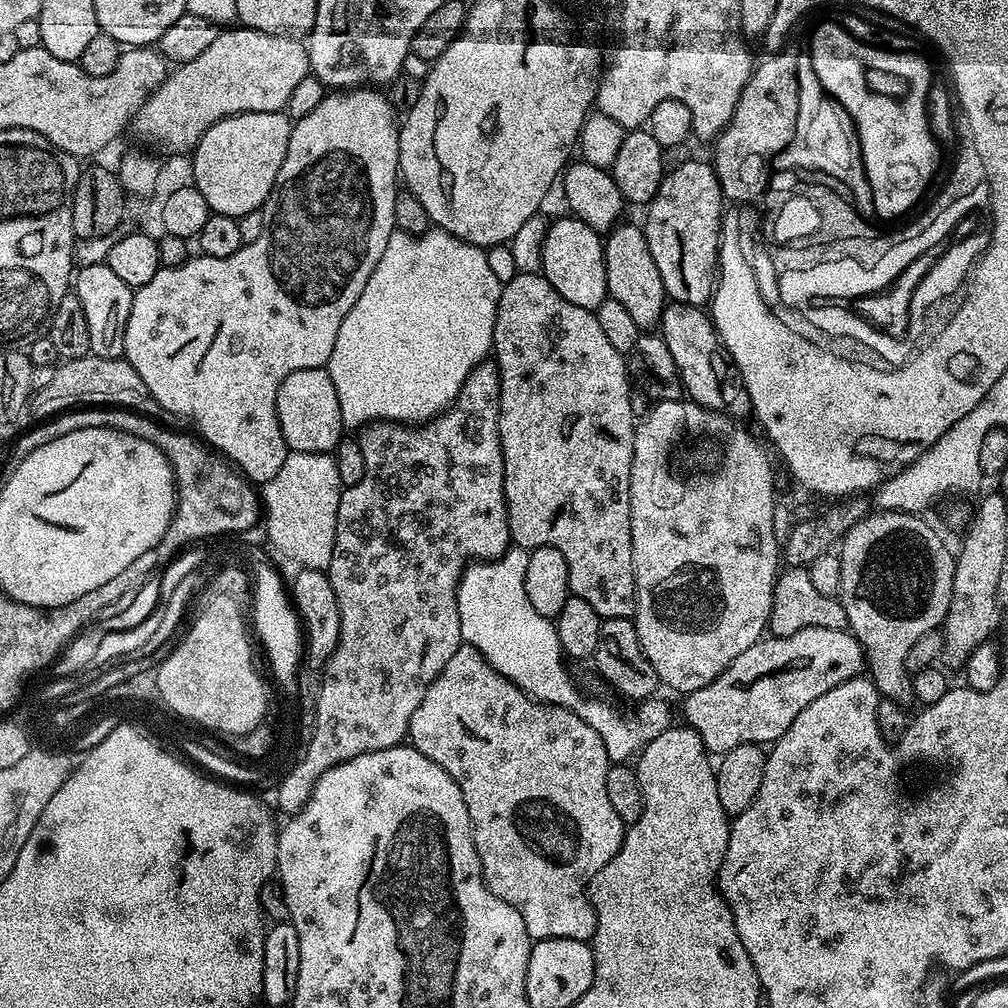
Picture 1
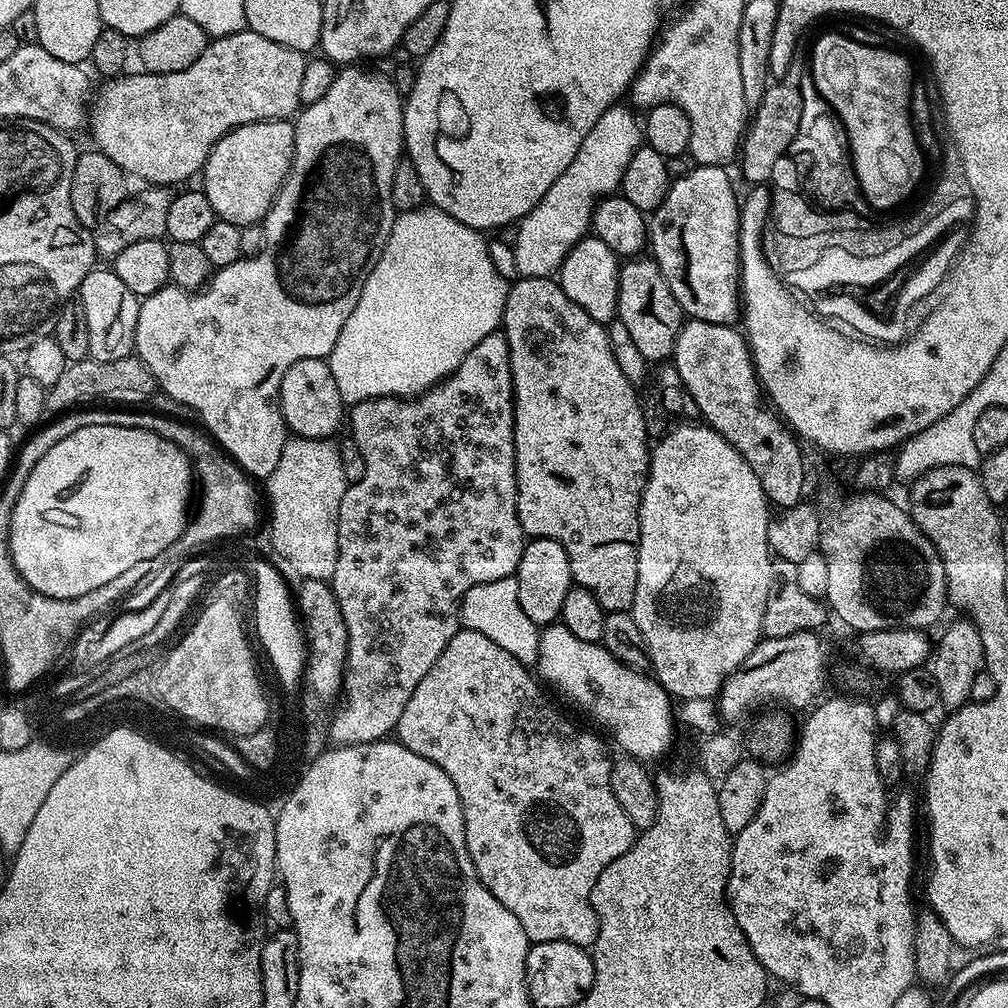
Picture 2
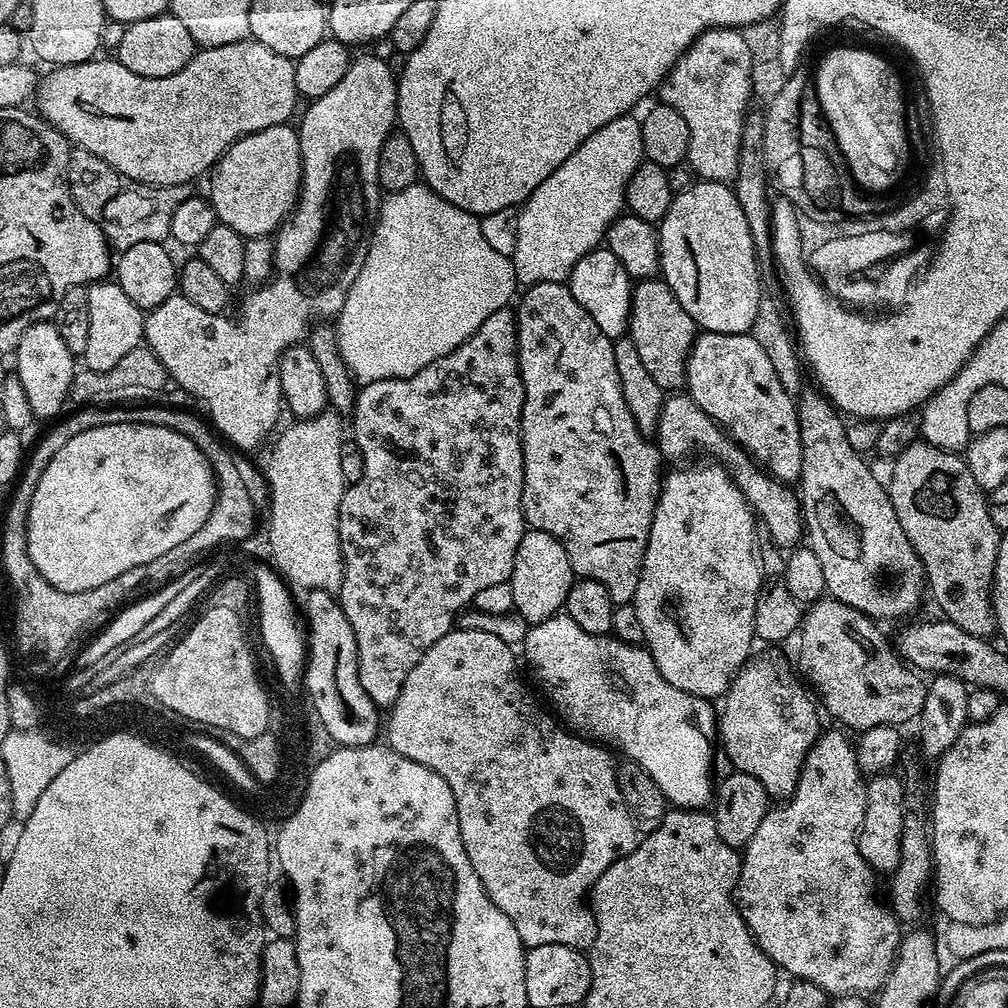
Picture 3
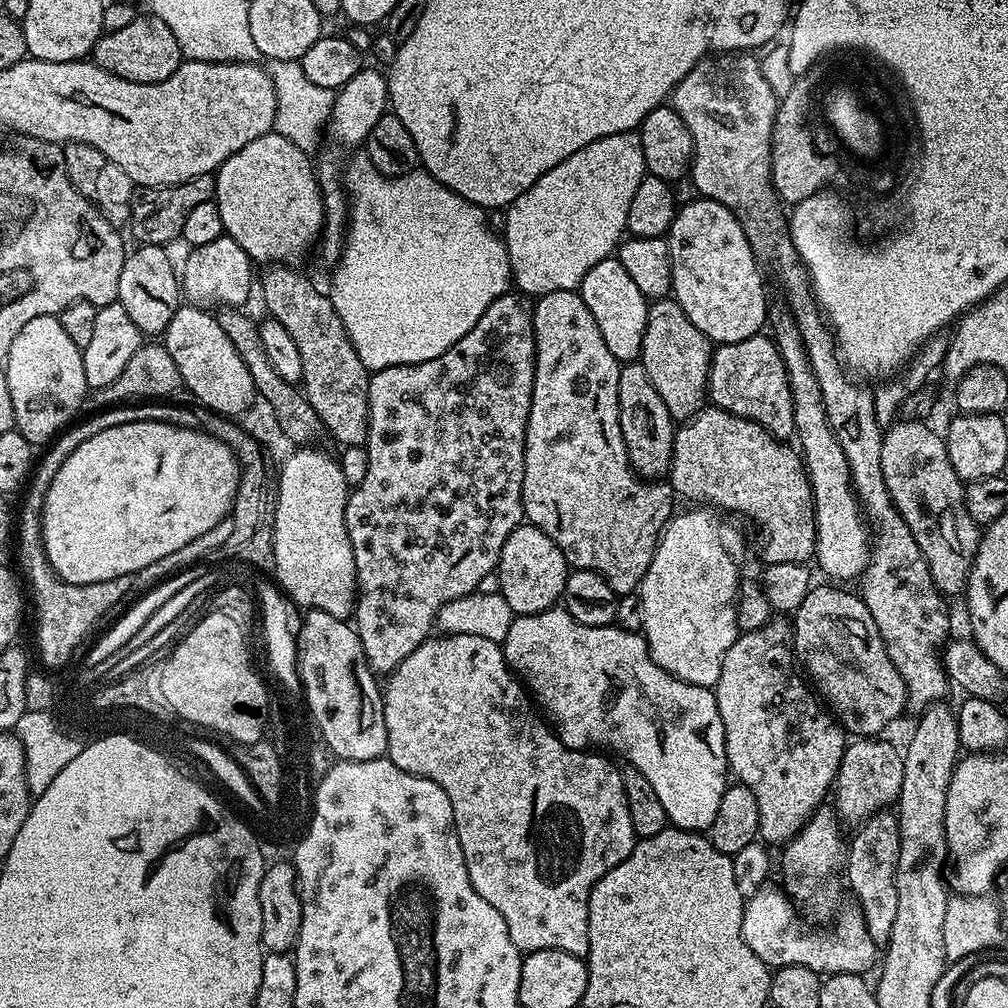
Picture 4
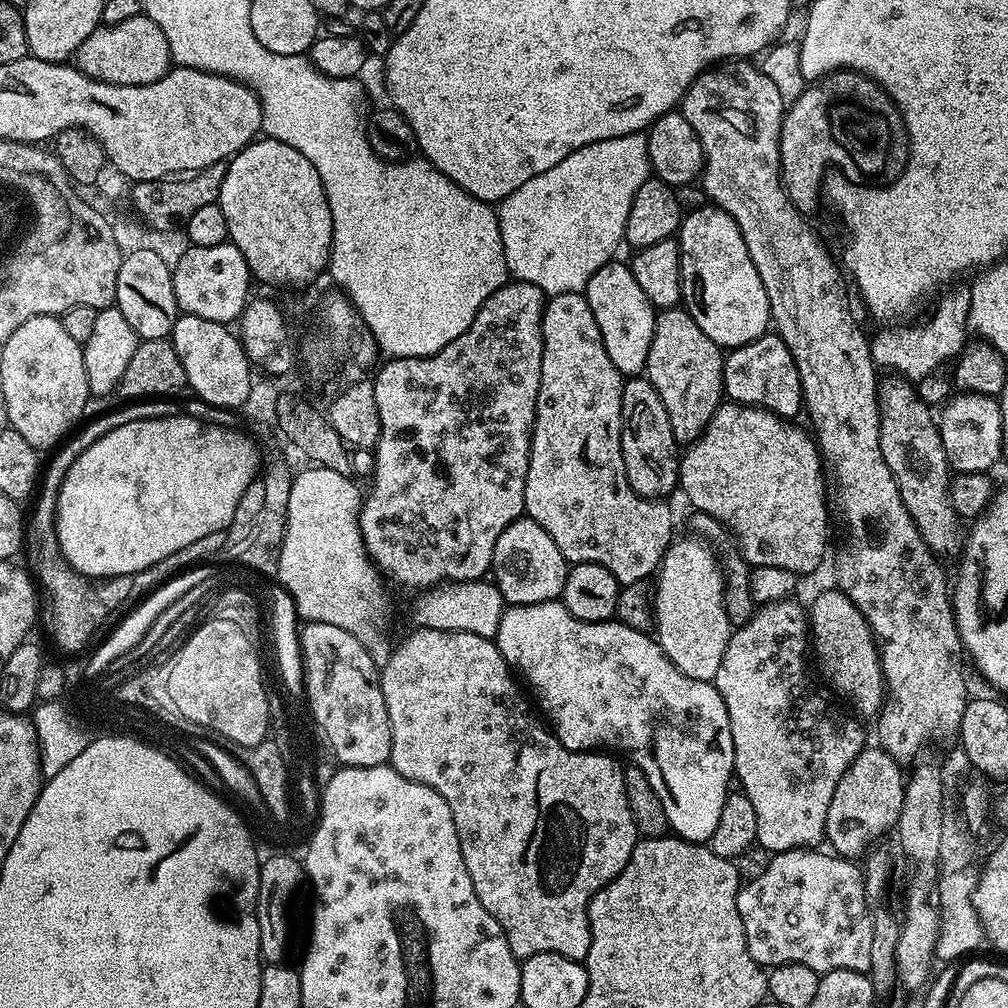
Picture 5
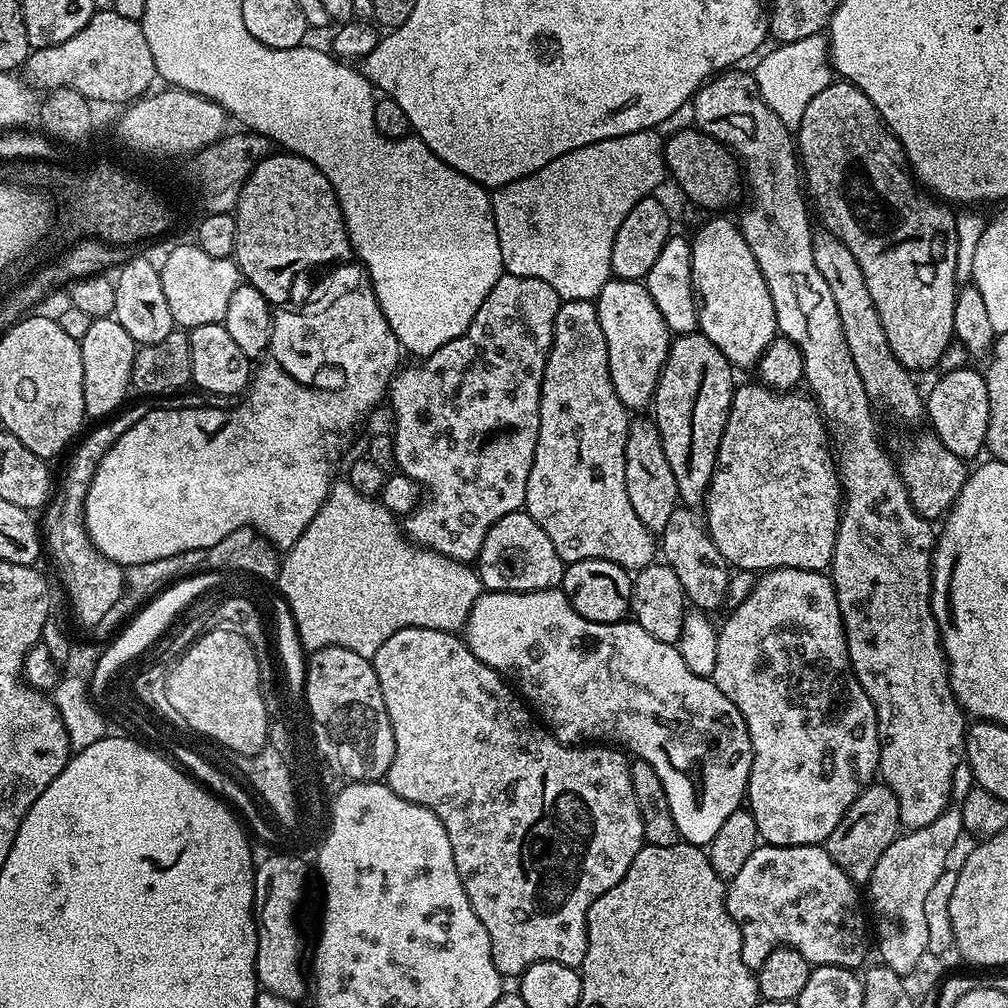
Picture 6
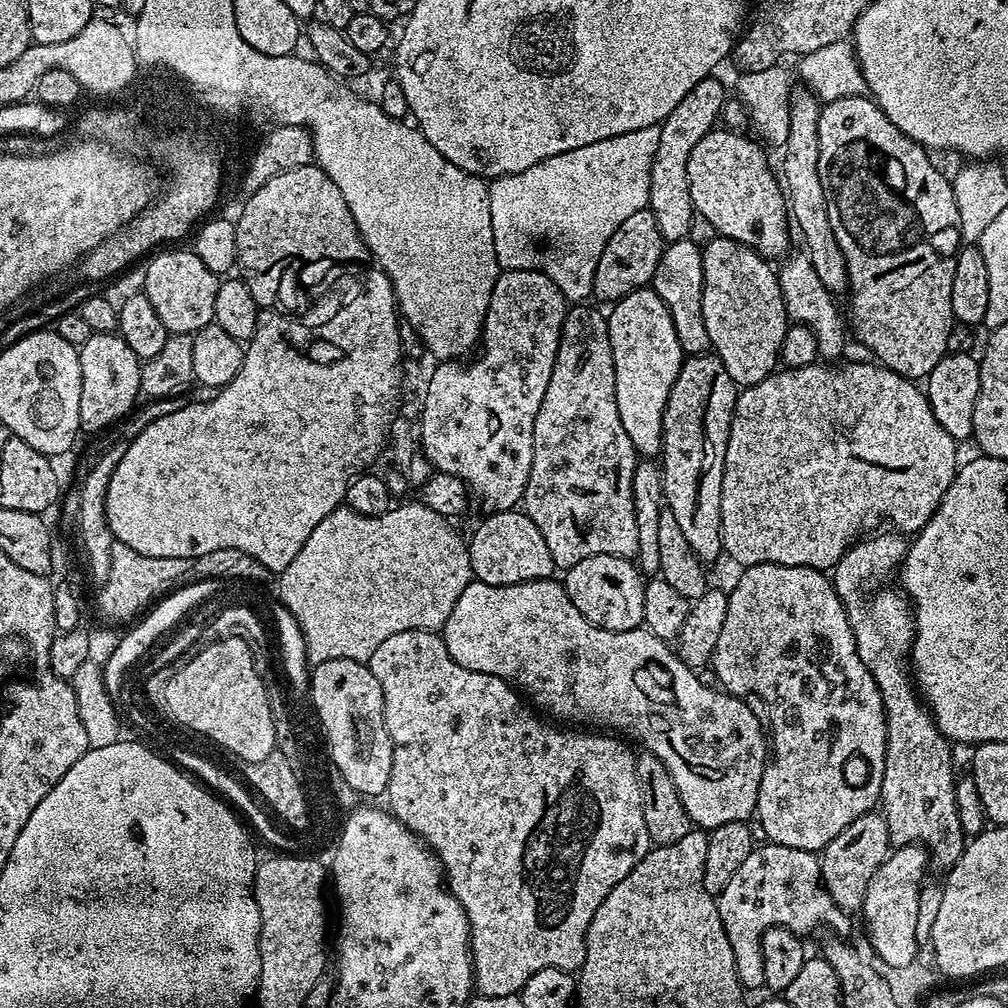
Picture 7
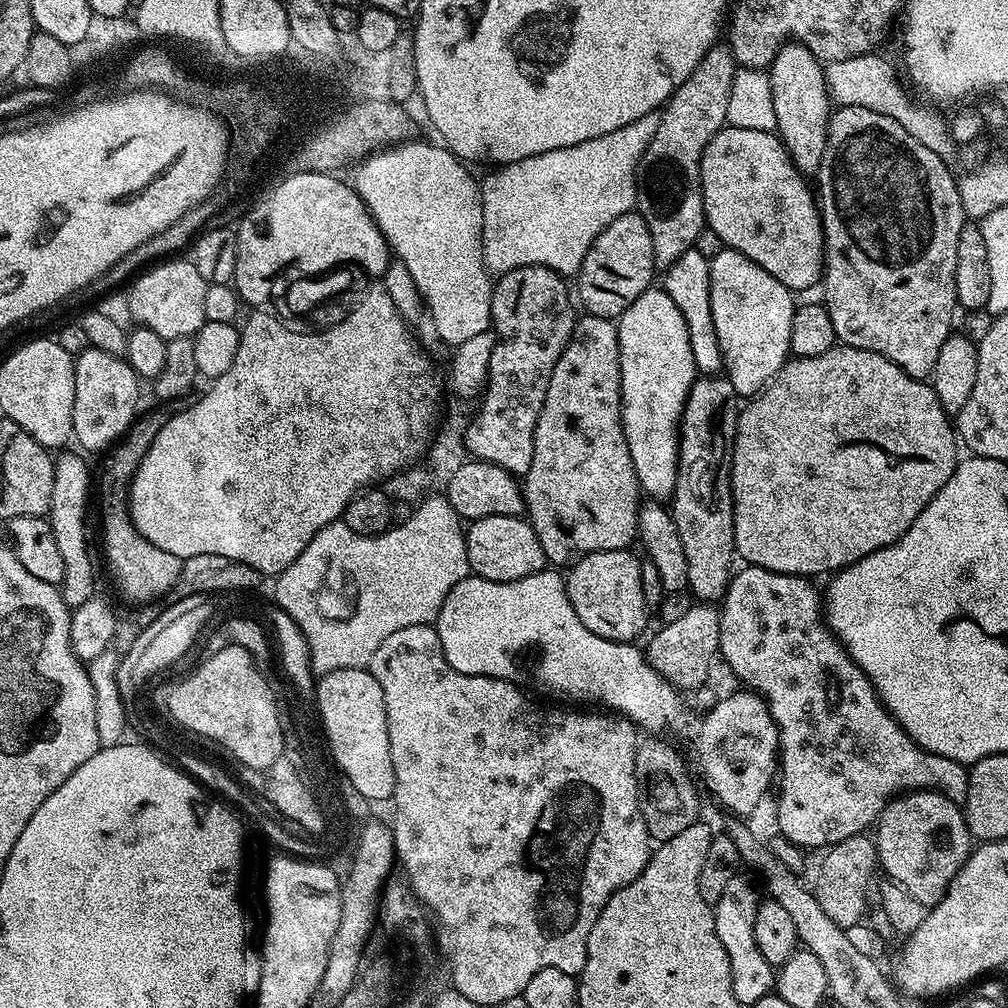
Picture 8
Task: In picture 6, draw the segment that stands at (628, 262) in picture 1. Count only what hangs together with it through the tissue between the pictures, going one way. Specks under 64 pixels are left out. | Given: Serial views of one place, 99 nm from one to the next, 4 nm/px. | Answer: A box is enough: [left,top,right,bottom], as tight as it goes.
[650,330,734,510]

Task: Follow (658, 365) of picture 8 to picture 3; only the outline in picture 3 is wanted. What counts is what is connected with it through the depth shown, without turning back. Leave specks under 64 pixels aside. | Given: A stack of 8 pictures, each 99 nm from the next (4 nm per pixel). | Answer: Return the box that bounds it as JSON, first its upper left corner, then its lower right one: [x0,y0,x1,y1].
[566,246,634,342]

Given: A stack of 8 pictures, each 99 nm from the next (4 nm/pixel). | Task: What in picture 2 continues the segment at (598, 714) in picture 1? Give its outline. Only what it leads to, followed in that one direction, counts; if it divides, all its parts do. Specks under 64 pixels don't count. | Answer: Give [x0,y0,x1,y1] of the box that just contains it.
[458,576,541,666]

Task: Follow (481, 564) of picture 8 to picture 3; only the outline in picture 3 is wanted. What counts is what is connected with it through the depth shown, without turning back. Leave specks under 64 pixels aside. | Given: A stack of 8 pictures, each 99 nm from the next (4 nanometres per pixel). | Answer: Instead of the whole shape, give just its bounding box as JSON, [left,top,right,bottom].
[512,531,574,626]

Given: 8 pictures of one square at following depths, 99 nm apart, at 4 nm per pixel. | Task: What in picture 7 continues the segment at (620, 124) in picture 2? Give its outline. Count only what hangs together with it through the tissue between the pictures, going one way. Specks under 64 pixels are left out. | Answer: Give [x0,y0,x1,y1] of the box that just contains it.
[490,125,660,302]

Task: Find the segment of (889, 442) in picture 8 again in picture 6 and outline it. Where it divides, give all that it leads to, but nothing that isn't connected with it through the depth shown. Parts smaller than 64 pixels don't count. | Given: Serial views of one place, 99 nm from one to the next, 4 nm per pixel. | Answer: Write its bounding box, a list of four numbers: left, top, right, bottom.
[702,382,970,574]

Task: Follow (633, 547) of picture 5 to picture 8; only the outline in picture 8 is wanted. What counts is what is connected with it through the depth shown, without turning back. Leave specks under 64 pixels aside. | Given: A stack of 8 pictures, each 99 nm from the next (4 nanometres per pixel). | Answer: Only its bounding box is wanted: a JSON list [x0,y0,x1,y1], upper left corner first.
[522,315,642,566]

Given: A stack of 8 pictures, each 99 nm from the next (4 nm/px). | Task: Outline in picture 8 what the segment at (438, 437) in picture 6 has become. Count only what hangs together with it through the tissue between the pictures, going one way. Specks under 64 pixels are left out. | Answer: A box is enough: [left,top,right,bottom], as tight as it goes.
[465,266,578,478]

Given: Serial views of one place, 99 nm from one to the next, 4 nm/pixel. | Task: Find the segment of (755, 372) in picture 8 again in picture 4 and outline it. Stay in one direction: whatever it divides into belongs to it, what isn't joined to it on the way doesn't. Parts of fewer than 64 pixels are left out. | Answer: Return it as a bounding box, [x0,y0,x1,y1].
[666,198,770,345]

